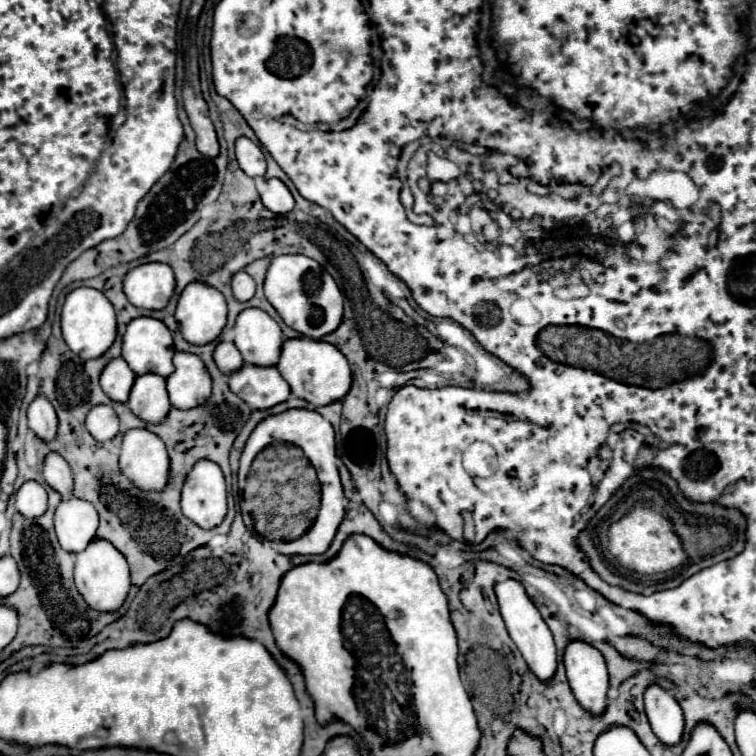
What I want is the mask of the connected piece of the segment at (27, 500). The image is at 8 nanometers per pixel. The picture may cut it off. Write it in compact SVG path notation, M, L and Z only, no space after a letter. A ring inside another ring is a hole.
M25 481L17 491L17 511L27 517L35 519L47 511L47 491L37 481Z

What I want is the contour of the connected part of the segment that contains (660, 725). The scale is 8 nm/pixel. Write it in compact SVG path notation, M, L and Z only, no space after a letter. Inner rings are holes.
M651 685L645 691L645 711L653 733L665 745L677 745L683 735L683 711L679 703L659 685Z

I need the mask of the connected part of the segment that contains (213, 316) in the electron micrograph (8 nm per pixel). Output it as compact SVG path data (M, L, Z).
M191 283L179 295L175 319L191 345L213 343L227 323L225 297L205 283Z

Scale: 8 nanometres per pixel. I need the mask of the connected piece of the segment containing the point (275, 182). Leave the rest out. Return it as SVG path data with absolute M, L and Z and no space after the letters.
M267 179L265 191L261 193L261 201L275 215L285 215L295 209L295 199L293 199L291 191L279 179Z

